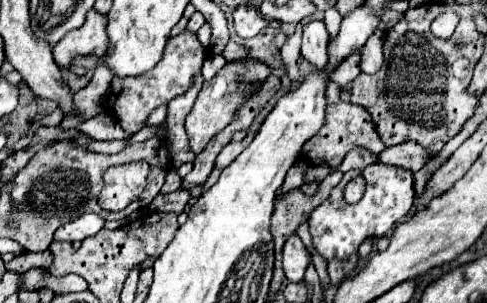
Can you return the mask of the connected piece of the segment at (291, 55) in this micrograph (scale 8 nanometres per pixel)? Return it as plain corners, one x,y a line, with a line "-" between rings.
296,24
295,28
295,33
281,47
280,53
288,77
292,82
298,83
301,80
301,76
296,61
300,56
301,50
302,24

